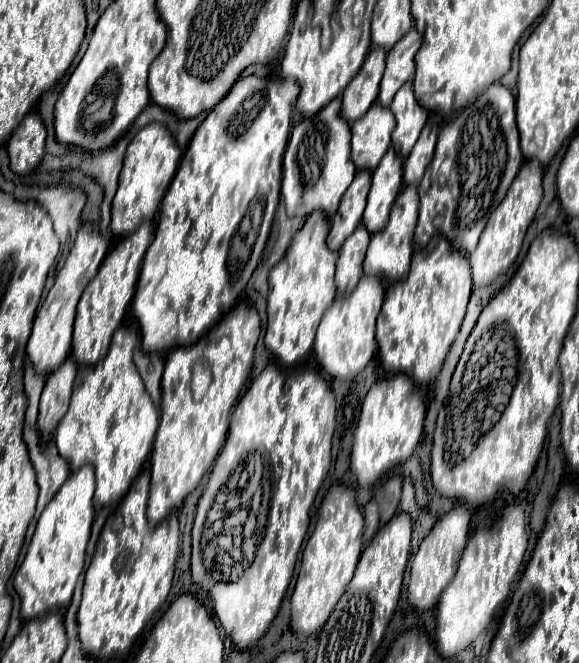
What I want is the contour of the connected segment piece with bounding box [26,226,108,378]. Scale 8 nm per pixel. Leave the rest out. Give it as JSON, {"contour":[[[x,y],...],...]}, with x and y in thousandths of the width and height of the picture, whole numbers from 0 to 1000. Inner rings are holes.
{"contour":[[[138,341],[135,356],[121,374],[121,386],[114,389],[107,407],[100,410],[97,425],[79,446],[79,456],[62,471],[59,495],[55,495],[48,522],[45,522],[45,531],[59,549],[59,558],[73,570],[86,567],[117,540],[121,513],[124,513],[124,489],[128,489],[135,452],[138,452],[145,434],[152,431],[152,425],[166,416],[183,380],[187,380],[187,365],[173,356],[166,341]]]}

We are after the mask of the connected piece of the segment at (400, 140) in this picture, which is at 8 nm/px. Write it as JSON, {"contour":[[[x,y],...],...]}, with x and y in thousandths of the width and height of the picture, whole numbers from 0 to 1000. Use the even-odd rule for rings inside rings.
{"contour":[[[701,124],[687,136],[674,166],[684,175],[684,193],[677,199],[677,220],[680,226],[687,226],[687,235],[698,241],[705,238],[708,226],[715,223],[729,199],[739,181],[739,169],[722,157],[715,136],[712,136],[712,124]]]}

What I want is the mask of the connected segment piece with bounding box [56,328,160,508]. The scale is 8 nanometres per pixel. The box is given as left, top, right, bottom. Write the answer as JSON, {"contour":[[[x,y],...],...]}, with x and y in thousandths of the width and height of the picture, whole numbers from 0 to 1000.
{"contour":[[[204,495],[197,501],[187,537],[162,552],[138,552],[128,576],[124,606],[97,649],[100,682],[117,694],[124,709],[135,709],[149,697],[166,706],[166,742],[162,763],[176,766],[190,757],[207,757],[238,718],[242,703],[256,691],[266,667],[266,655],[276,637],[245,570],[228,549],[228,531],[238,516],[238,504],[225,495]]]}

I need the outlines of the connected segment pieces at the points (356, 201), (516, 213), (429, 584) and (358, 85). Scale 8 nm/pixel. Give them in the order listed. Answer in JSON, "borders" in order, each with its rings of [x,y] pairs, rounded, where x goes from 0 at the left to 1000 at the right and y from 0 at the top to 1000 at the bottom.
{"borders":[[[[622,256],[611,265],[604,287],[598,287],[598,293],[591,299],[591,311],[584,314],[584,323],[573,329],[573,344],[566,353],[566,371],[573,380],[584,380],[591,374],[591,365],[625,335],[625,323],[632,314],[632,296],[639,287],[639,268],[642,268],[639,259]]],[[[912,241],[905,244],[905,250],[898,253],[895,265],[888,268],[874,299],[864,305],[864,311],[846,323],[846,332],[829,356],[826,374],[819,377],[819,383],[812,383],[812,401],[815,401],[815,419],[819,419],[819,431],[843,431],[850,428],[860,416],[874,413],[874,407],[888,398],[888,392],[895,389],[895,380],[902,374],[902,362],[905,353],[926,323],[926,314],[936,302],[936,250],[926,241]]],[[[788,763],[784,769],[767,775],[750,790],[746,802],[729,814],[722,836],[715,839],[712,857],[708,857],[705,905],[708,905],[712,917],[736,923],[756,911],[760,896],[767,893],[767,887],[777,881],[777,875],[784,872],[784,866],[791,860],[794,839],[798,839],[805,817],[808,817],[808,790],[812,790],[812,772],[805,769],[805,763]]],[[[646,72],[632,84],[632,94],[625,97],[625,106],[611,115],[611,124],[598,130],[591,142],[591,175],[598,184],[611,184],[632,172],[632,166],[649,154],[656,118],[663,112],[667,100],[667,75]]]]}

